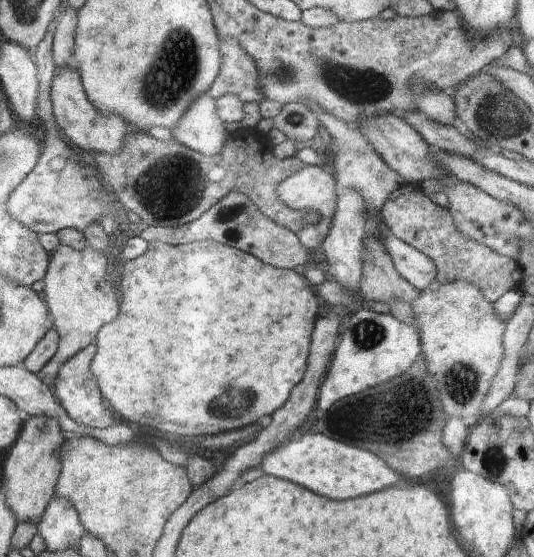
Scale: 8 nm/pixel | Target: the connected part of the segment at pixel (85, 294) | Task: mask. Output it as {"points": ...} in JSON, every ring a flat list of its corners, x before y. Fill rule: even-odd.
{"points":[[60,244,53,253,52,264,49,265,48,274,45,277,43,292,49,303,49,310,56,319,54,327,59,333,59,346,53,358,43,366,41,373,44,378,41,380,53,382,47,386,54,389,56,371,85,346,95,342,99,328,117,318,119,304,117,304,117,294,115,294,113,286,109,284,107,258,103,256,102,252,97,252,89,246,77,252,69,246]]}

